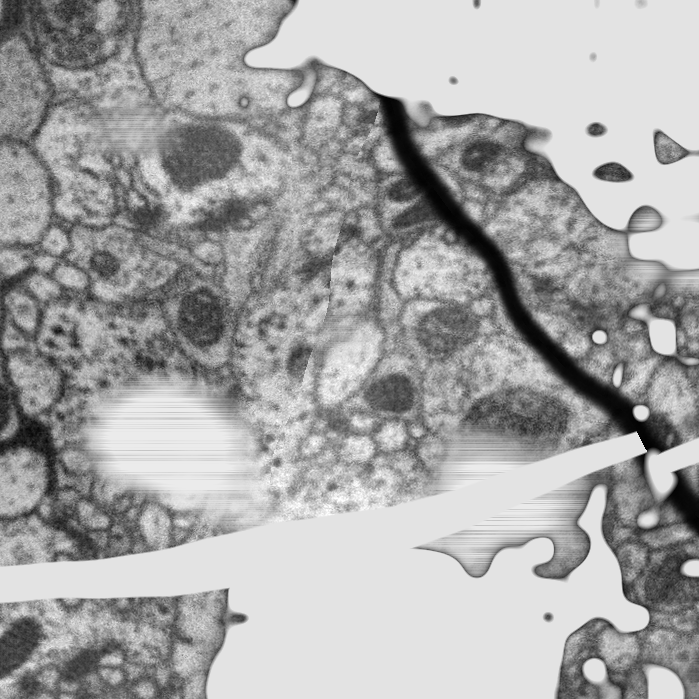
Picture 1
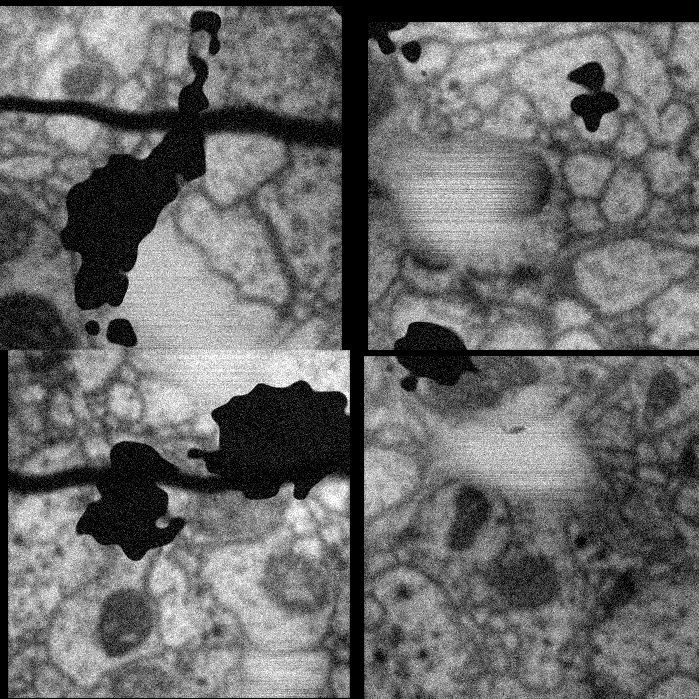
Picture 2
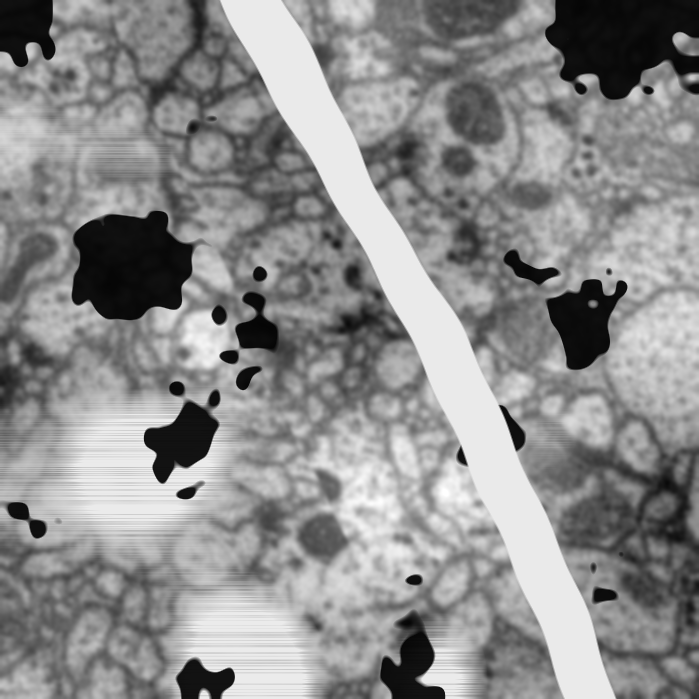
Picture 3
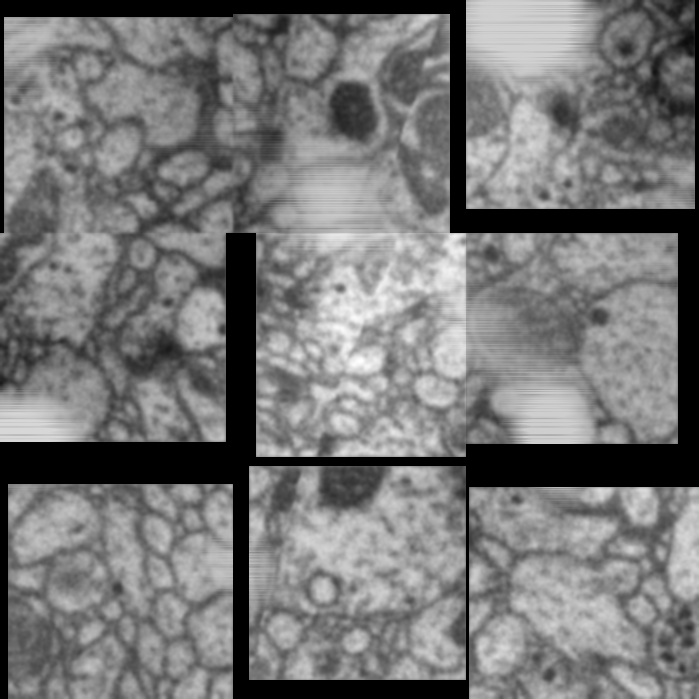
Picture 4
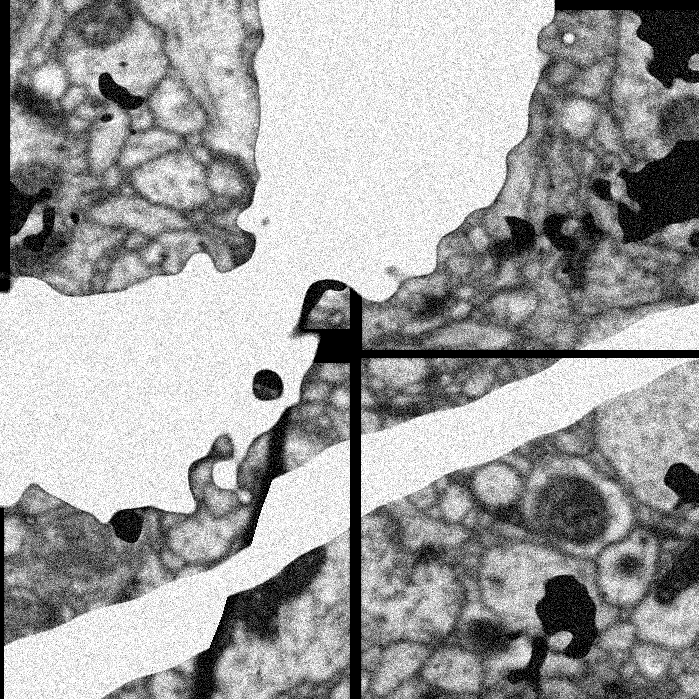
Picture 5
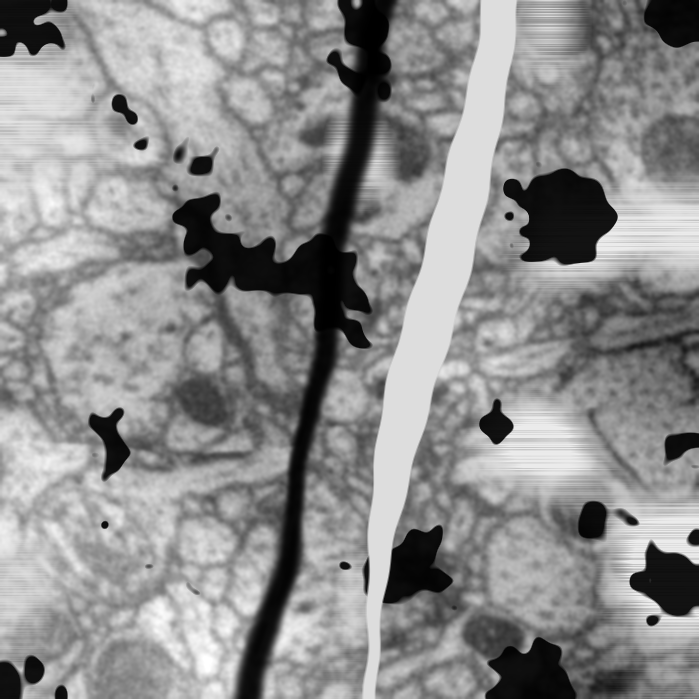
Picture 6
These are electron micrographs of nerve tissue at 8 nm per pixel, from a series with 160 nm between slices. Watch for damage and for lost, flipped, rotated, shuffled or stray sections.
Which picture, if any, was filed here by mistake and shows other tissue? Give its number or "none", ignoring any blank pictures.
1

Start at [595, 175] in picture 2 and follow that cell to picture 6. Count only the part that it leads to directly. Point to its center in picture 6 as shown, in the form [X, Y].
[130, 136]

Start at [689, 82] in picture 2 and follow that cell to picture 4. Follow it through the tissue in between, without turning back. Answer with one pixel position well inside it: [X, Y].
[311, 46]

